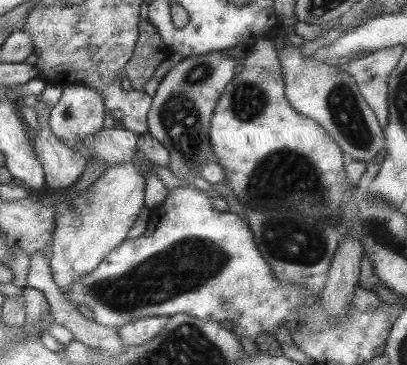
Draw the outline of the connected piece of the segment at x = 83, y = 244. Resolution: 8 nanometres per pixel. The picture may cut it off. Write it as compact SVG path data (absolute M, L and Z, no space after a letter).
M128 163L108 167L88 191L74 199L63 201L58 192L53 194L57 199L57 220L48 260L52 277L63 293L67 293L77 279L92 273L106 254L127 239L128 231L145 206L145 187L144 173Z

